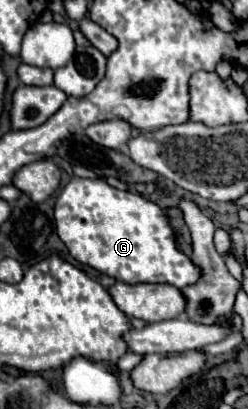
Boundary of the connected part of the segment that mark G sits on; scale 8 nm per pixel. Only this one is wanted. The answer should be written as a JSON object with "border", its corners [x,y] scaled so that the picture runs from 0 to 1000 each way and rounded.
{"border":[[[302,430],[222,494],[222,543],[238,582],[310,641],[488,689],[681,689],[746,704],[810,675],[810,660],[706,606],[665,518],[585,479],[448,460],[423,440]]]}

